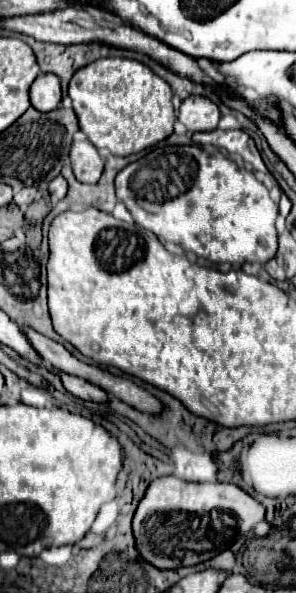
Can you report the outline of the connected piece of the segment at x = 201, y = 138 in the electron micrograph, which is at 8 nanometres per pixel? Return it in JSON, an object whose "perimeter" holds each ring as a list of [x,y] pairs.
{"perimeter":[[[214,129],[208,133],[194,133],[194,143],[198,145],[216,145],[226,149],[228,153],[238,153],[246,163],[260,163],[260,153],[252,141],[252,137],[248,137],[244,131],[240,129],[232,129],[232,131],[222,131],[222,129]]]}

